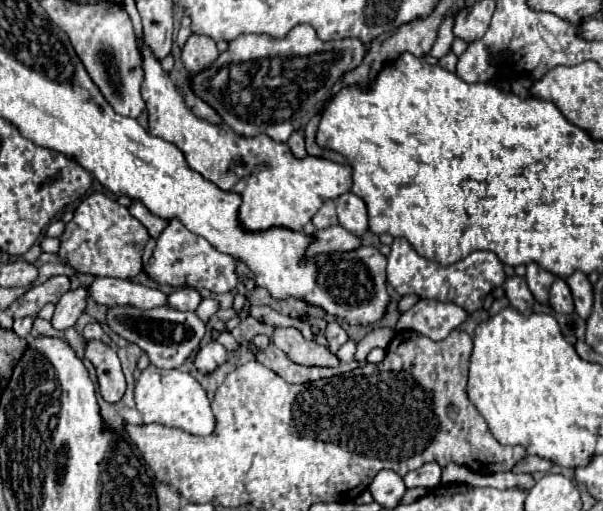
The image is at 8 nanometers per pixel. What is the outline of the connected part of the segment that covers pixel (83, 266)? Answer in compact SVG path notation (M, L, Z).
M93 193L79 203L75 217L67 223L65 233L59 239L59 255L65 257L67 263L79 273L131 279L139 271L143 271L141 255L149 233L135 217L129 215L127 207L119 205L115 199L109 199L105 193Z

